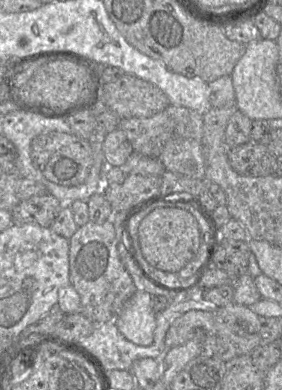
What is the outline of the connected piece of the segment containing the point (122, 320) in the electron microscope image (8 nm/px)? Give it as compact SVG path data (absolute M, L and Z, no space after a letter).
M136 291L115 319L118 331L127 340L139 346L149 346L153 342L156 313L151 300L149 293Z

